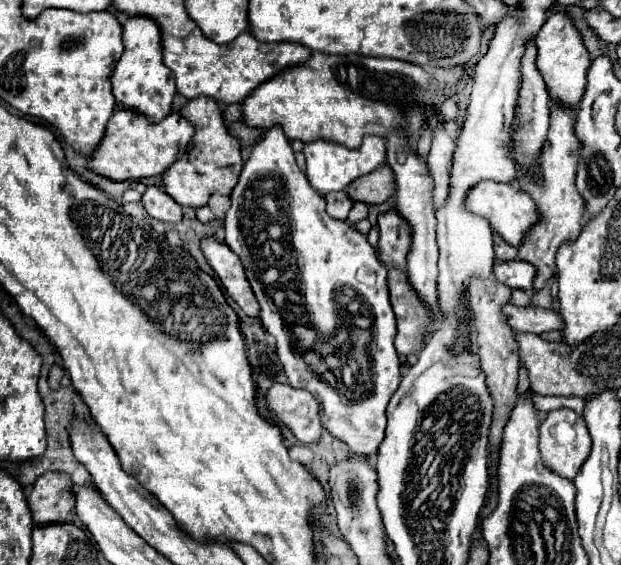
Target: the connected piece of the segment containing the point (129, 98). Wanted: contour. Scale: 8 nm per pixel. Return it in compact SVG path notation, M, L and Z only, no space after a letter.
M132 16L124 24L124 54L114 66L112 90L118 106L146 112L150 120L162 120L172 112L172 98L176 94L174 78L162 62L162 30L148 16Z

